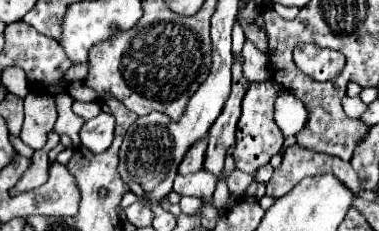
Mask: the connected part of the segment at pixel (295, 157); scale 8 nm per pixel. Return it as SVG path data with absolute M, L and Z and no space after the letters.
M294 143L284 151L282 165L266 183L266 195L278 199L286 195L292 189L292 185L296 185L300 179L328 172L332 172L352 192L362 191L357 173L350 162L326 153L304 149L298 143Z

